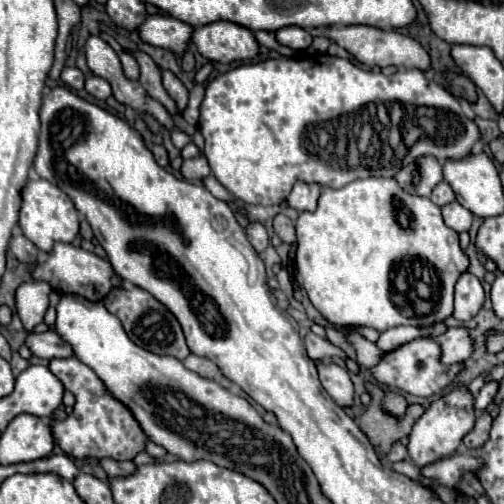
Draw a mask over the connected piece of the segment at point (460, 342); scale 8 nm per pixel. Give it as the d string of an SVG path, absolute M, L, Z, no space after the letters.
M448 328L444 334L430 334L424 338L430 338L440 346L442 364L458 364L472 354L472 340L464 328Z

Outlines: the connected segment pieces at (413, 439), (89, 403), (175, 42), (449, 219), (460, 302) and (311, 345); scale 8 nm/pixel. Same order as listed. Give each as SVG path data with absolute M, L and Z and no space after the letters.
M454 388L452 392L440 396L438 400L434 400L424 414L416 420L412 432L410 432L410 444L408 444L408 456L412 458L412 462L416 466L426 466L434 460L438 460L438 456L450 456L458 450L458 446L462 444L462 438L474 428L476 422L476 414L474 414L474 396L470 394L468 388Z
M52 358L48 366L64 384L66 390L70 390L76 396L76 404L72 414L66 420L50 420L52 436L56 446L60 446L68 456L74 458L114 458L114 460L132 460L138 452L144 450L146 434L134 420L132 412L120 404L116 398L110 396L110 392L104 388L102 380L78 358Z
M148 16L140 28L140 40L150 44L150 46L160 46L160 48L168 48L172 52L182 54L186 44L190 44L190 32L192 28L172 16Z
M458 202L442 206L442 216L444 216L444 222L456 232L468 232L472 226L472 212L460 206Z
M464 272L456 286L454 286L454 312L452 312L452 318L456 320L470 320L478 314L478 310L482 308L482 302L484 302L484 288L480 284L480 280L470 274L470 272Z
M310 332L306 338L304 338L304 344L306 344L306 350L308 350L308 356L312 360L330 360L330 358L341 358L346 360L347 356L343 350L330 344L328 340L316 336L314 332Z

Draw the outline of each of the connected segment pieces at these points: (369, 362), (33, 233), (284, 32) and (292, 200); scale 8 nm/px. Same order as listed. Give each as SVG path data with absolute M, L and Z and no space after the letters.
M354 332L354 334L348 334L348 338L350 338L350 342L356 346L358 364L360 364L360 366L368 366L368 368L370 368L370 366L376 366L376 364L382 360L384 352L382 352L376 344L368 342L362 334Z
M40 178L40 180L28 180L20 192L22 204L20 204L20 228L28 240L36 244L38 250L50 252L56 242L72 242L78 234L78 210L72 204L72 200L52 182Z
M286 26L286 28L280 28L276 30L276 40L278 44L282 46L288 46L288 48L294 48L294 50L304 50L312 44L312 36L308 30L304 28L298 28L298 26Z
M296 182L290 196L288 196L288 204L298 210L298 212L304 212L304 210L310 210L314 212L316 204L318 204L318 196L320 196L320 186L318 184L306 184L306 182Z

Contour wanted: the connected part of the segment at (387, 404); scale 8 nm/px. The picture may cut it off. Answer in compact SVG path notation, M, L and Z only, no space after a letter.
M388 392L388 394L384 394L384 398L382 398L382 408L384 408L388 414L392 414L392 416L402 418L404 412L406 412L406 408L408 408L408 402L406 402L406 398L404 398L402 394L398 394L398 392Z

